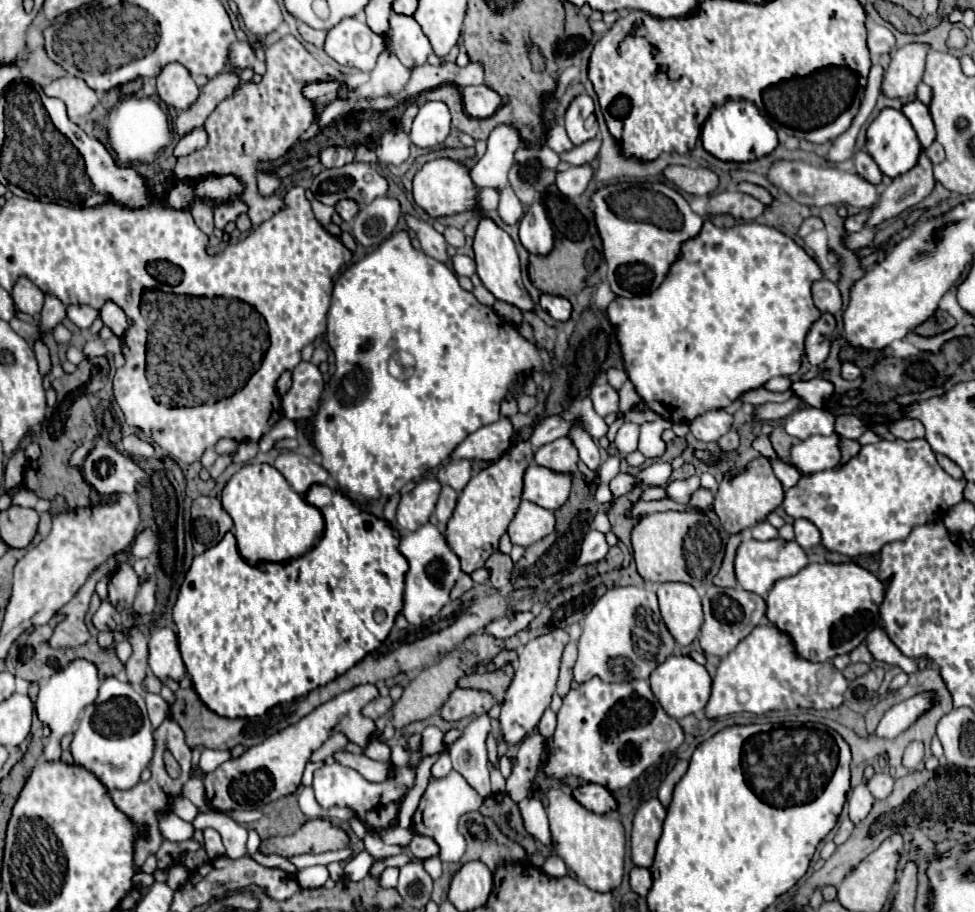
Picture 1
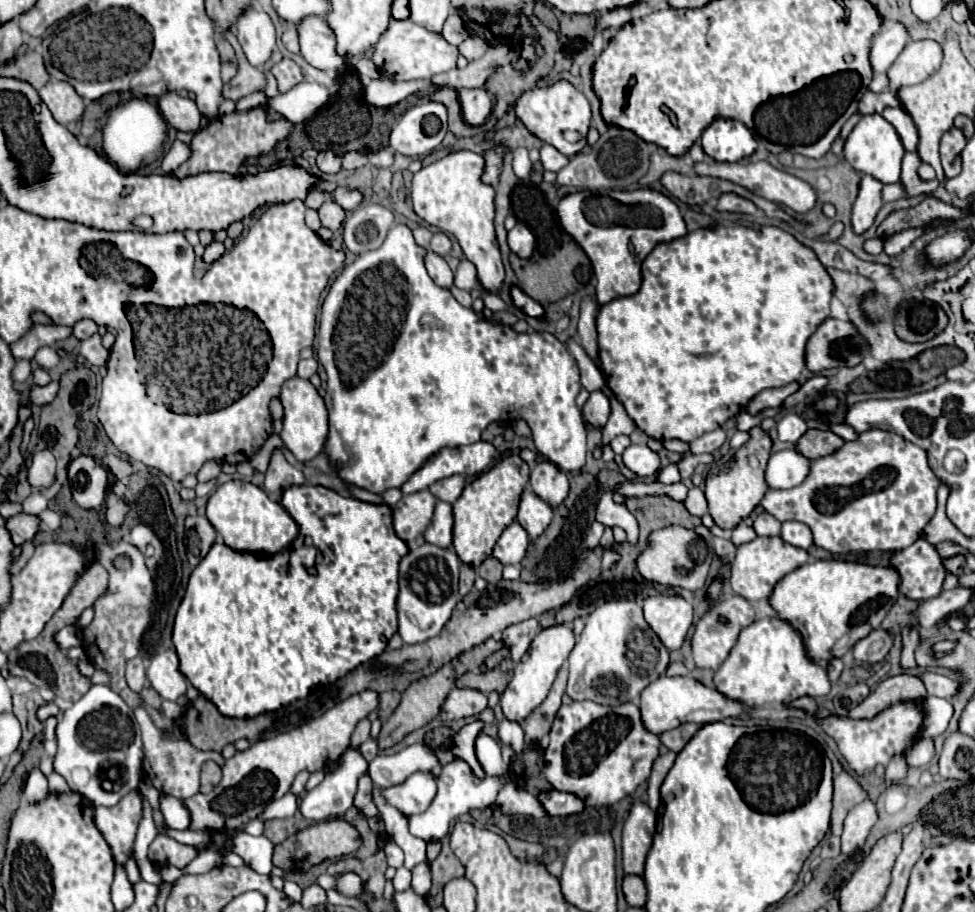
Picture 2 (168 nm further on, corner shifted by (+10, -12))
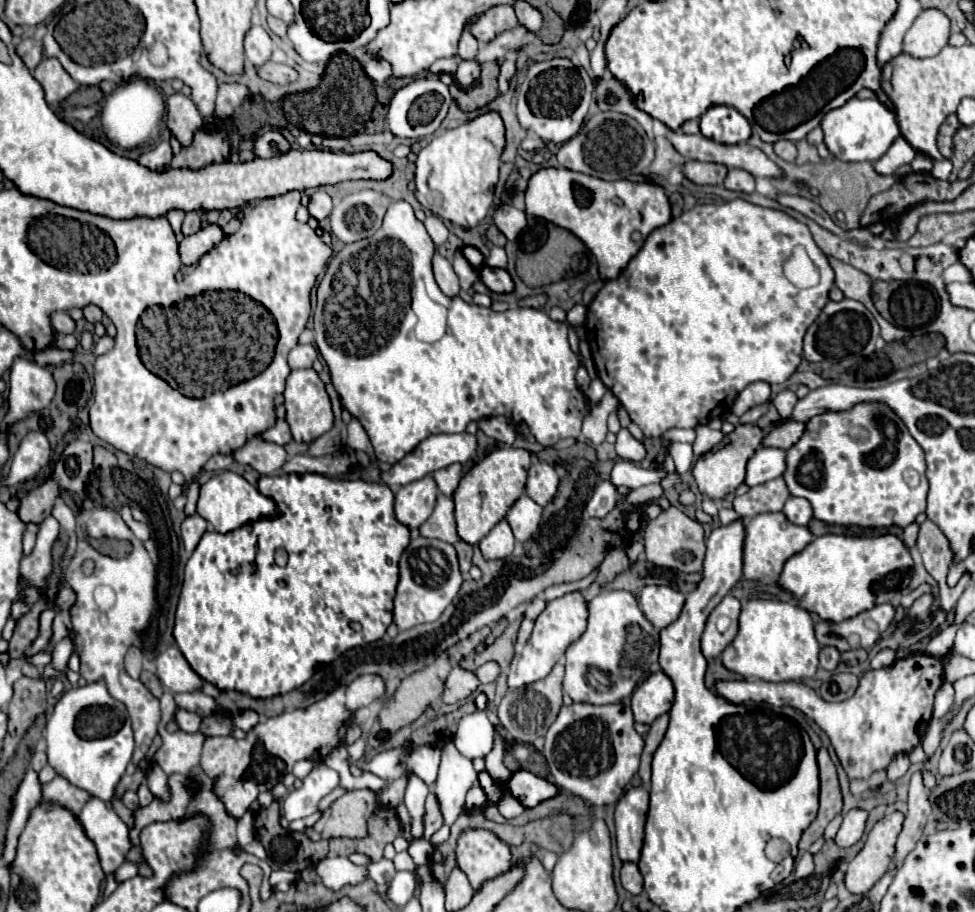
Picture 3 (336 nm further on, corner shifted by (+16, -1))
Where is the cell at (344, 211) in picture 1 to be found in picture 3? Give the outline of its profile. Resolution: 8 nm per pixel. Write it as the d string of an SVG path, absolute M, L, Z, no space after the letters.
M322 189L314 191L312 197L310 197L310 203L308 203L308 211L318 221L326 219L330 215L330 211L332 211L332 199L330 199L330 195L326 191L322 191Z

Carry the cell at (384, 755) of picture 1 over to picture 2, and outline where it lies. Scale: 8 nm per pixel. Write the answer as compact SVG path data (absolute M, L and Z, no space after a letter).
M412 744L400 750L398 754L376 756L374 760L370 760L370 766L368 766L370 778L378 788L400 784L418 770L422 772L430 770L434 776L440 774L440 764L434 752L424 744Z

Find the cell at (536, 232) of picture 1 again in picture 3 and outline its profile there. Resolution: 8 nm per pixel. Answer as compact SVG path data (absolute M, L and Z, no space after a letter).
M502 203L500 207L494 207L492 213L494 213L494 225L510 241L514 241L518 237L518 233L526 227L526 213L516 209L516 207L512 207L512 205Z

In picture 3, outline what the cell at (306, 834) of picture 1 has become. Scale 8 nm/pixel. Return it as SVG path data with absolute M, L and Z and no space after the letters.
M356 789L336 799L320 817L320 821L308 829L312 841L330 837L366 837L368 817L378 809L376 793L370 789Z

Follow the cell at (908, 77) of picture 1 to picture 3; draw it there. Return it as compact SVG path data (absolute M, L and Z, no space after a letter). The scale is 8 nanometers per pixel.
M924 9L904 37L904 51L912 57L934 57L948 43L950 19L940 9Z

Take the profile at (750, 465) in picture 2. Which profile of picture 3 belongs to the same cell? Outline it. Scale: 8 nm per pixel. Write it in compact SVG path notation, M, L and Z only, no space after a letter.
M736 425L736 429L730 433L730 443L722 443L716 449L712 449L706 455L696 459L696 463L692 467L692 475L694 475L698 489L712 499L722 499L724 495L732 493L744 481L746 463L754 455L754 451L758 449L760 443L762 443L762 429L760 427Z

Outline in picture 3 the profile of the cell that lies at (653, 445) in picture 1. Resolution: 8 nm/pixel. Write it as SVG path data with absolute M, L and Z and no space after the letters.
M624 427L618 431L616 453L618 453L620 459L624 459L624 461L632 461L632 463L638 463L638 461L642 461L642 459L646 457L646 449L644 449L644 445L642 445L638 439L634 439L634 437L630 435L630 431L624 429Z

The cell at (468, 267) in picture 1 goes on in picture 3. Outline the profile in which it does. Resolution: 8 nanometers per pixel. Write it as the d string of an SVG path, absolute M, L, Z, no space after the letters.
M458 251L456 257L454 257L454 271L456 271L456 275L458 275L458 279L460 279L460 287L462 287L464 291L468 291L468 289L472 287L472 283L478 281L478 273L476 273L476 271L472 269L472 265L462 257L460 251Z

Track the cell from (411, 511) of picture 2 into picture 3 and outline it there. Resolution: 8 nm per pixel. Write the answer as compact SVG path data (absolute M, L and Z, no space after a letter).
M432 475L402 485L396 491L396 505L394 505L396 519L410 529L420 527L432 515L432 509L436 505L436 495L438 487Z

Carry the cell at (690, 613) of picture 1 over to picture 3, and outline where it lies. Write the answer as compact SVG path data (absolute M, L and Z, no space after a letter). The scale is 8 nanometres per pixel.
M648 585L640 593L640 609L646 619L660 631L674 623L682 611L684 595L672 587Z

